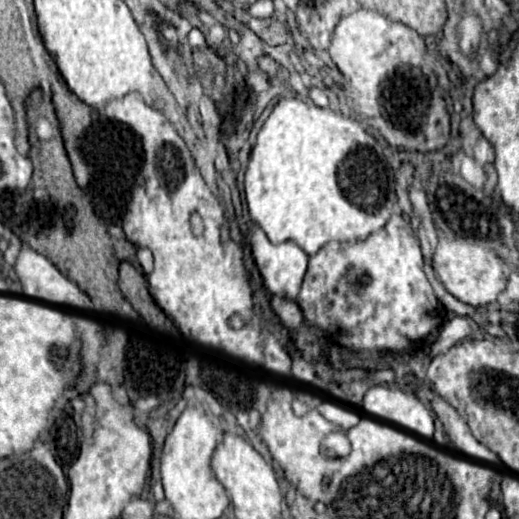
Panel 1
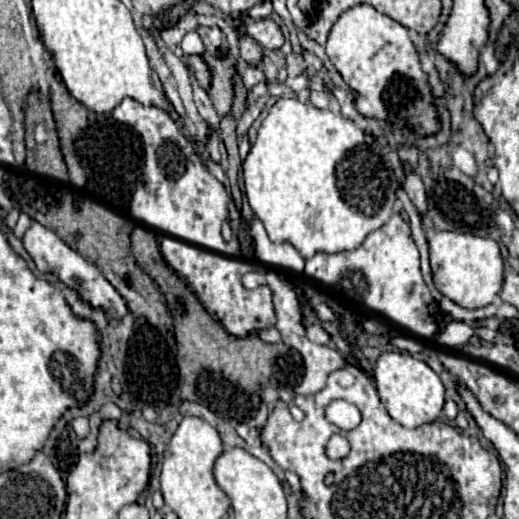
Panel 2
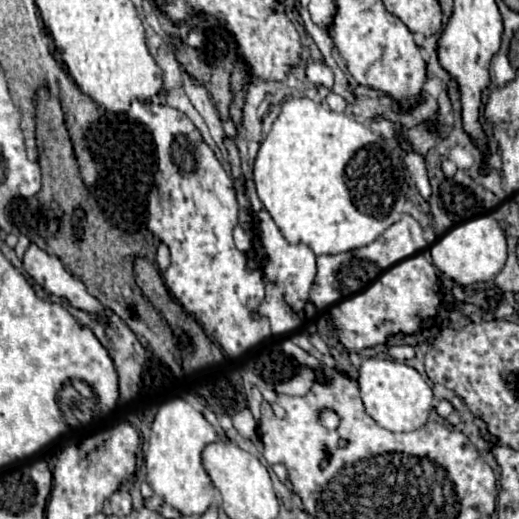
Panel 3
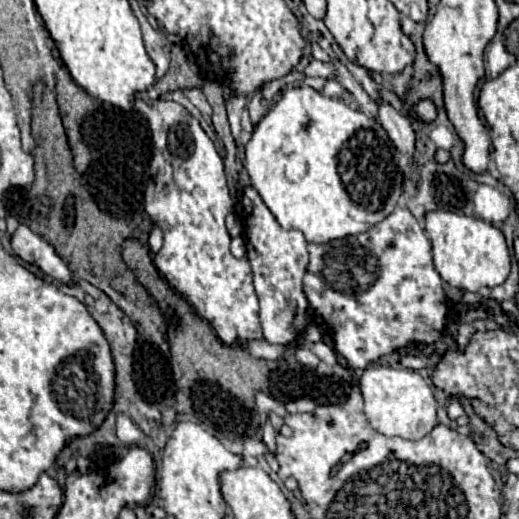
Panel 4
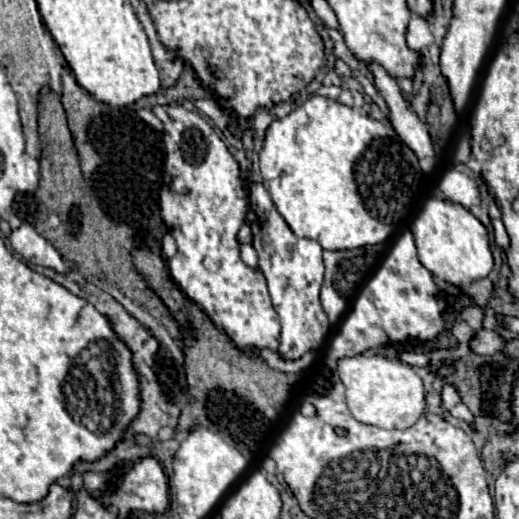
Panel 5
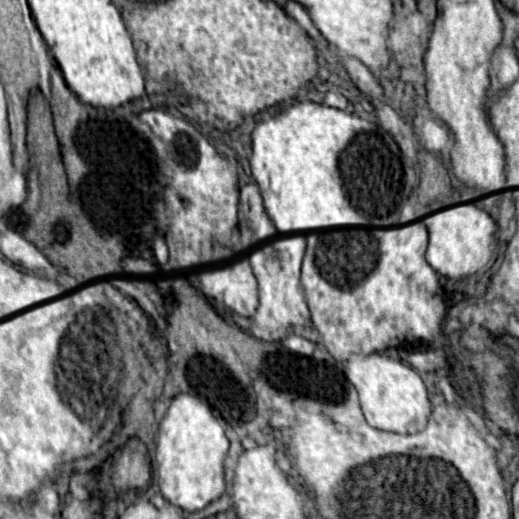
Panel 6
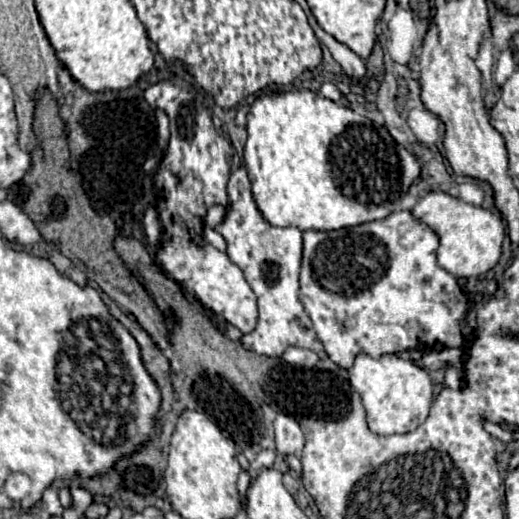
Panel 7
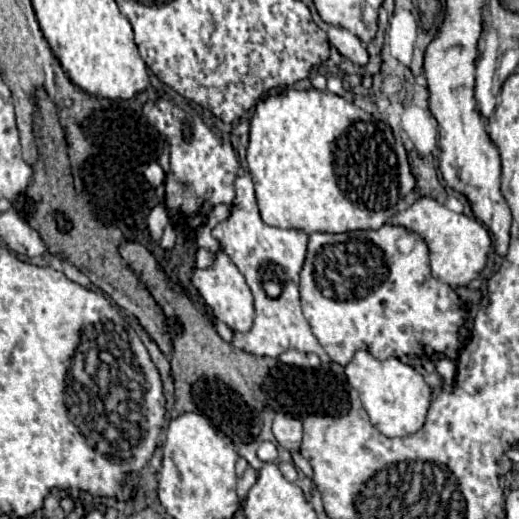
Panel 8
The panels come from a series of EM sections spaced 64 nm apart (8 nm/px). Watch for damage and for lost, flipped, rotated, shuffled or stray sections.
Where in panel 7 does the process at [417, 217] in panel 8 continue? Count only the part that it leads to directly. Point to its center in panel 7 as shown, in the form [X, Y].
[472, 238]

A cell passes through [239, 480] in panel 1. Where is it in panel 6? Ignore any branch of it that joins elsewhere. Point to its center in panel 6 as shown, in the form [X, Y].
[263, 498]

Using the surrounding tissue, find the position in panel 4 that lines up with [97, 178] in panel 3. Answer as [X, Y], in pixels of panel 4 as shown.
[91, 166]

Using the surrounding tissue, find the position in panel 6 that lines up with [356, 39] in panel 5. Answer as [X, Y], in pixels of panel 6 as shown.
[339, 47]

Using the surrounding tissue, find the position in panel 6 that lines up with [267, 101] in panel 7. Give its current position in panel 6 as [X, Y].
[270, 120]

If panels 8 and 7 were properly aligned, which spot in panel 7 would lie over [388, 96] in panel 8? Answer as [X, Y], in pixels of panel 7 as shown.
[384, 100]

